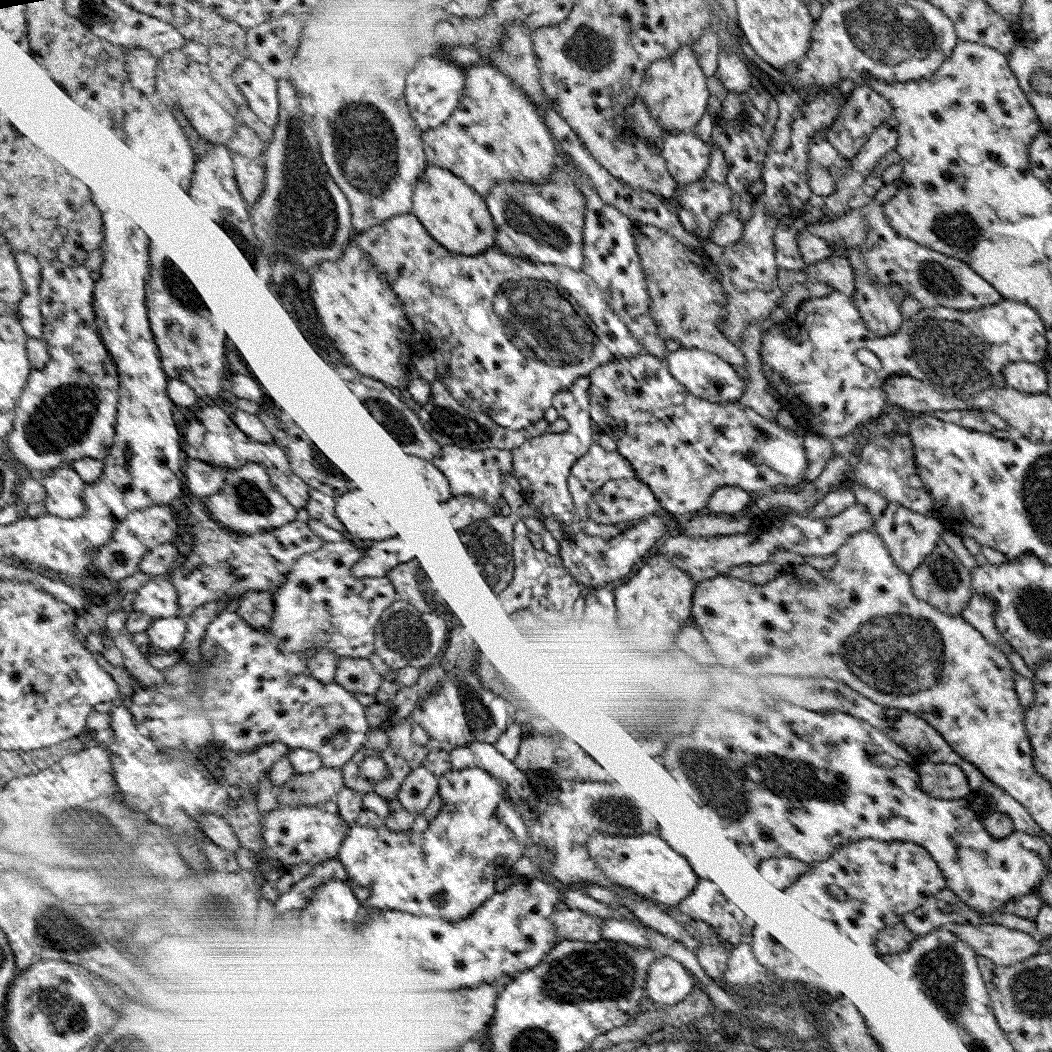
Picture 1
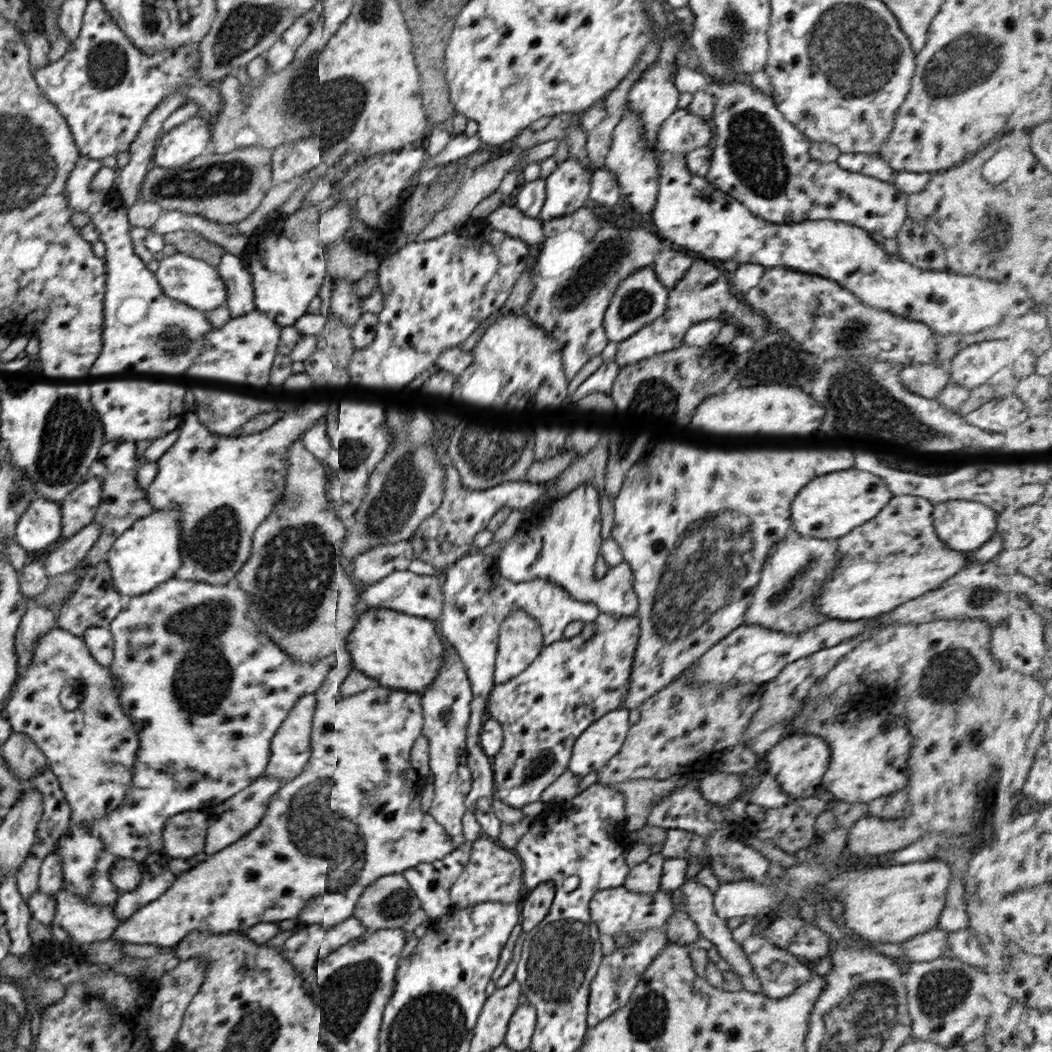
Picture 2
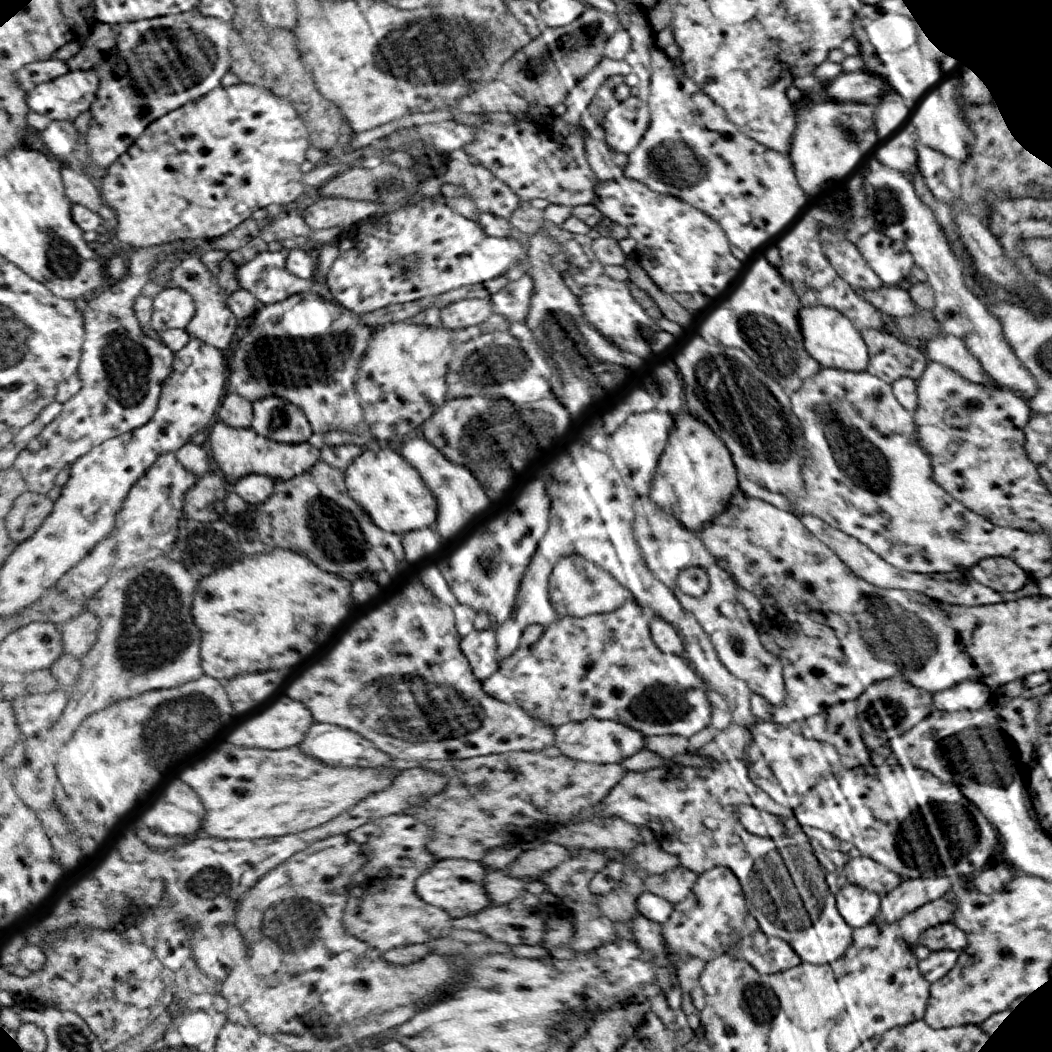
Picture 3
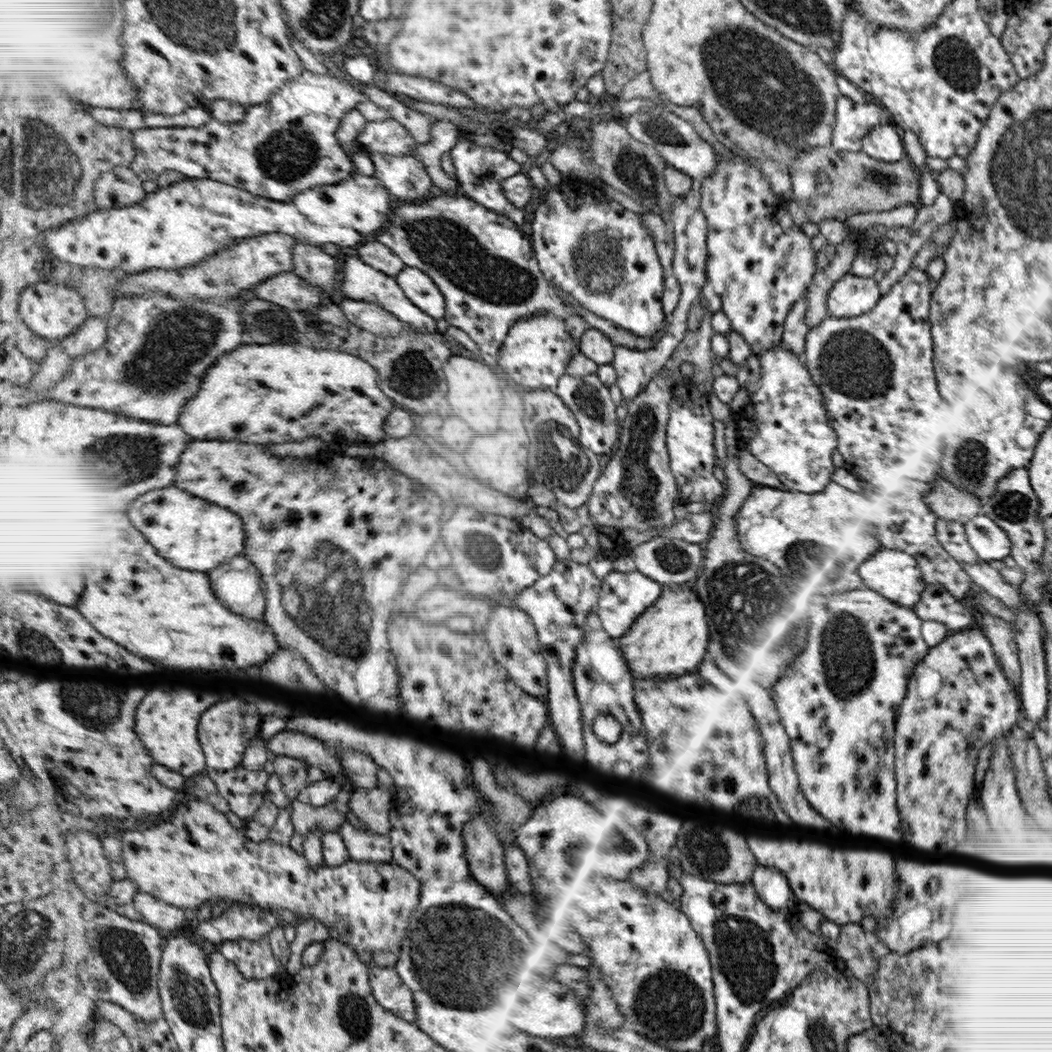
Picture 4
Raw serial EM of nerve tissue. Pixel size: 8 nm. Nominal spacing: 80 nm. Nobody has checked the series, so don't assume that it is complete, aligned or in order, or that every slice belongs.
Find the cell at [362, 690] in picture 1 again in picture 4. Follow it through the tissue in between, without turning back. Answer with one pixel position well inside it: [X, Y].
[596, 346]

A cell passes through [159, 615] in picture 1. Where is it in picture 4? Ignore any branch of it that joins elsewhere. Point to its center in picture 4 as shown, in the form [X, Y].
[483, 170]

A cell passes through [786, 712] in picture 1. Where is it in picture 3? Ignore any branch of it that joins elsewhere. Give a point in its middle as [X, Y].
[867, 474]

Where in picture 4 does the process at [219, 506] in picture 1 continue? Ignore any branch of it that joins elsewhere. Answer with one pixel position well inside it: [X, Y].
[421, 288]

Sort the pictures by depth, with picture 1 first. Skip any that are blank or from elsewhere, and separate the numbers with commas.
1, 2, 3, 4

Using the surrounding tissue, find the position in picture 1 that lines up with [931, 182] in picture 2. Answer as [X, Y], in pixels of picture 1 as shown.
[21, 245]

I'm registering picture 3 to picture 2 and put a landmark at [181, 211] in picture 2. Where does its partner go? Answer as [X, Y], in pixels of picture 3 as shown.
[592, 65]

